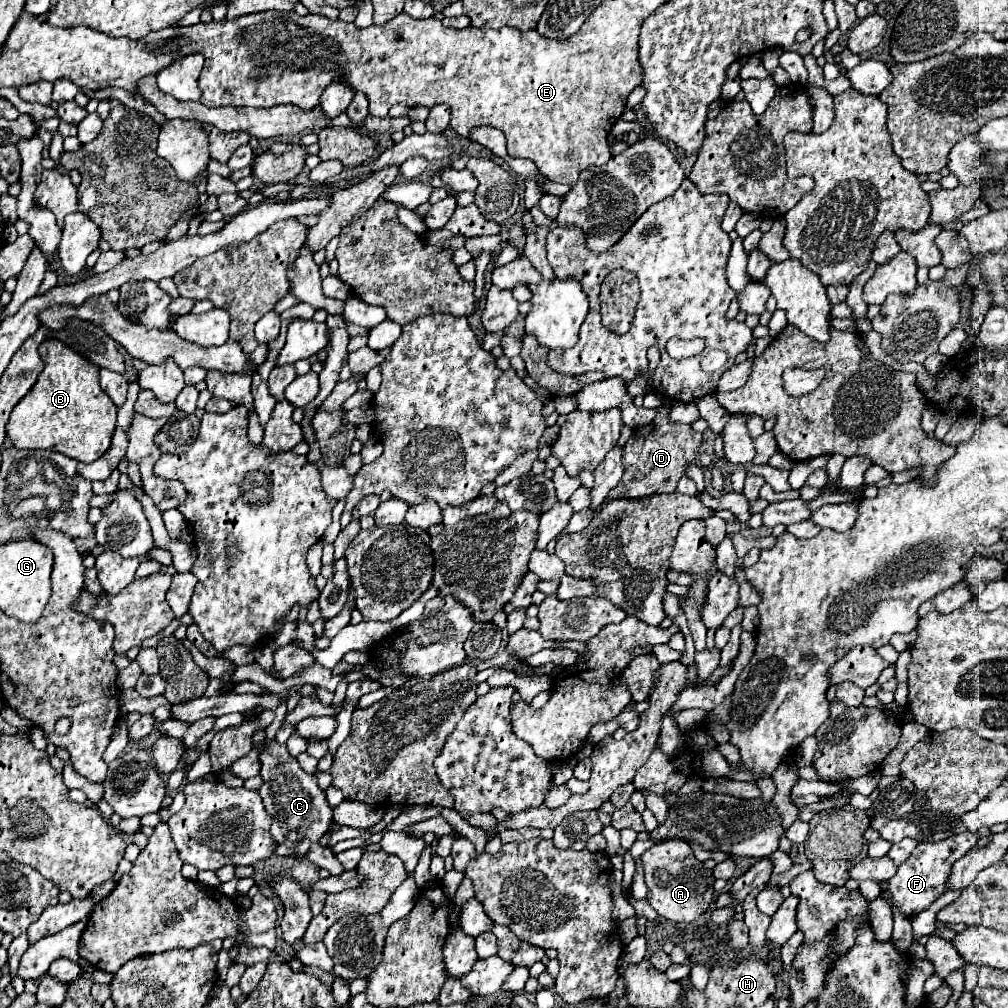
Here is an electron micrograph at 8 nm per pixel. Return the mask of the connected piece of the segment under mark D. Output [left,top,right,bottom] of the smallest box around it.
[608,409,702,499]

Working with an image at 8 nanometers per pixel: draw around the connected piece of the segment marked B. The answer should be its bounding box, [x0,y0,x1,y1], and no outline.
[6,339,118,463]

